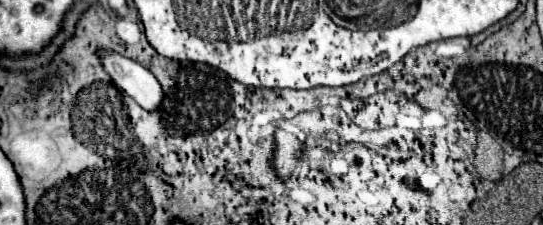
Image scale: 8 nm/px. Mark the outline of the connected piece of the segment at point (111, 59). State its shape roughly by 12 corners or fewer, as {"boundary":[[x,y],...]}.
{"boundary":[[101,51],[115,85],[147,111],[163,109],[163,87],[147,67]]}

